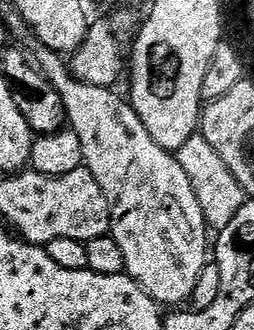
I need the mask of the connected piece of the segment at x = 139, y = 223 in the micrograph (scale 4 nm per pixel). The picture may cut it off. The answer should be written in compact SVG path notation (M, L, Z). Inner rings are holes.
M47 49L41 52L38 55L39 69L50 85L58 89L58 97L62 97L62 105L66 105L67 126L78 133L78 141L82 141L83 166L94 173L94 181L102 185L102 193L106 193L108 198L112 210L110 234L114 241L118 241L122 257L126 257L125 272L138 281L138 285L142 285L142 289L146 289L157 303L187 304L194 293L194 285L198 285L202 269L210 262L210 228L204 219L202 205L198 205L198 197L194 197L190 177L186 177L182 165L178 165L175 154L162 149L162 145L146 133L146 125L142 125L138 113L125 96L123 99L115 95L117 92L111 87L86 85L86 81L75 78L63 54Z

